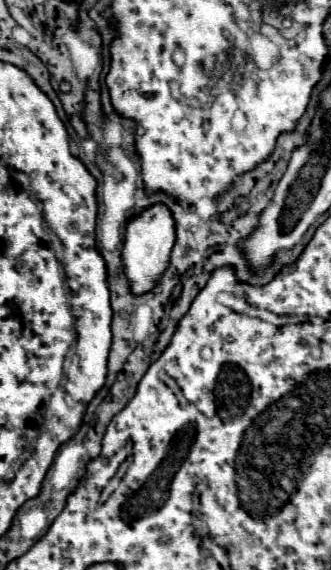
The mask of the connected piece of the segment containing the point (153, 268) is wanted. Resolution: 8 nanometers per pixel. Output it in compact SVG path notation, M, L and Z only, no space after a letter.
M156 203L148 209L144 209L144 213L136 213L128 221L126 235L124 235L122 259L124 259L126 277L130 279L132 293L142 295L156 285L156 279L168 267L168 257L170 257L174 239L176 239L176 221L174 221L170 209L162 203Z

